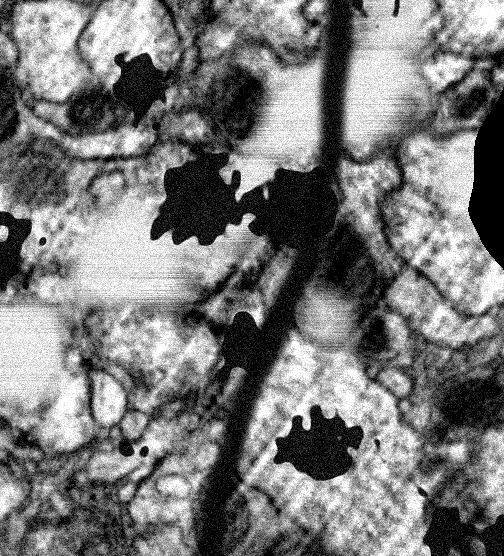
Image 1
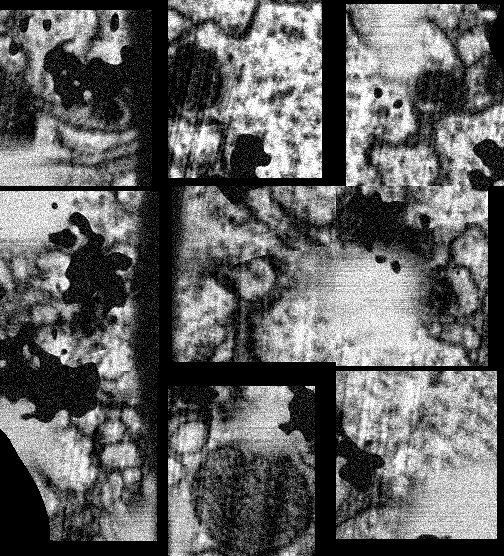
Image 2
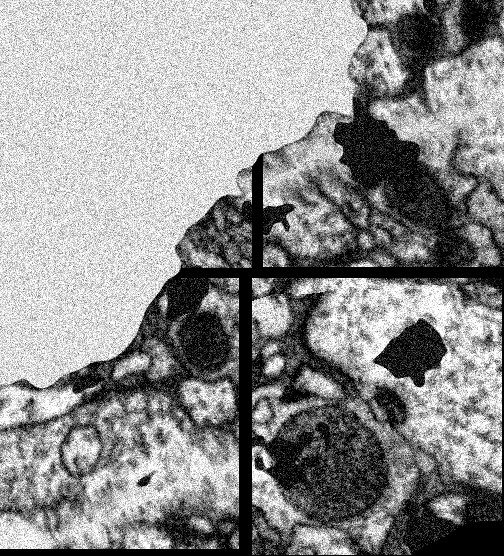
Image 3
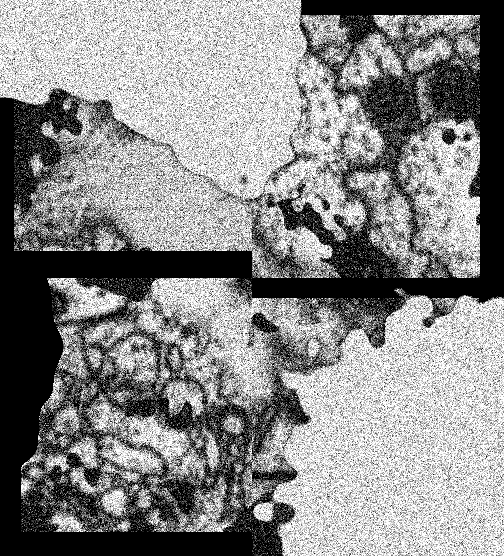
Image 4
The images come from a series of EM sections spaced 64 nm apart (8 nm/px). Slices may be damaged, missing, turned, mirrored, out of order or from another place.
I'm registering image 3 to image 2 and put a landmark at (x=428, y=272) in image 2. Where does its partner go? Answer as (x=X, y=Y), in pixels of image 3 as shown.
(x=443, y=230)

